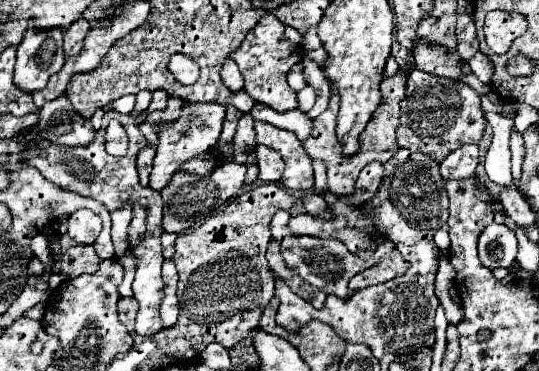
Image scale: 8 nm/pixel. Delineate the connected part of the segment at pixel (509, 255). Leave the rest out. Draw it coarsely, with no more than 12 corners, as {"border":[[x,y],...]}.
{"border":[[492,222],[478,236],[486,268],[510,268],[516,234]]}

